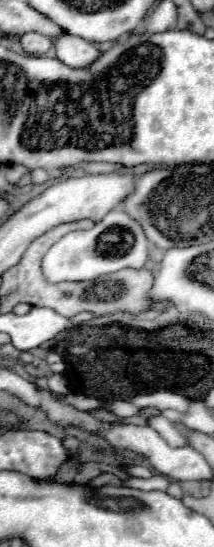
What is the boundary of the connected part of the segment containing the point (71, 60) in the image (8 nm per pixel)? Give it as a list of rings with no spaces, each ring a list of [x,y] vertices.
[[[61,32],[59,36],[55,36],[53,44],[55,44],[57,58],[71,68],[87,68],[101,54],[93,46],[93,42],[87,42],[79,36],[73,36],[73,34],[67,34],[67,32]]]

